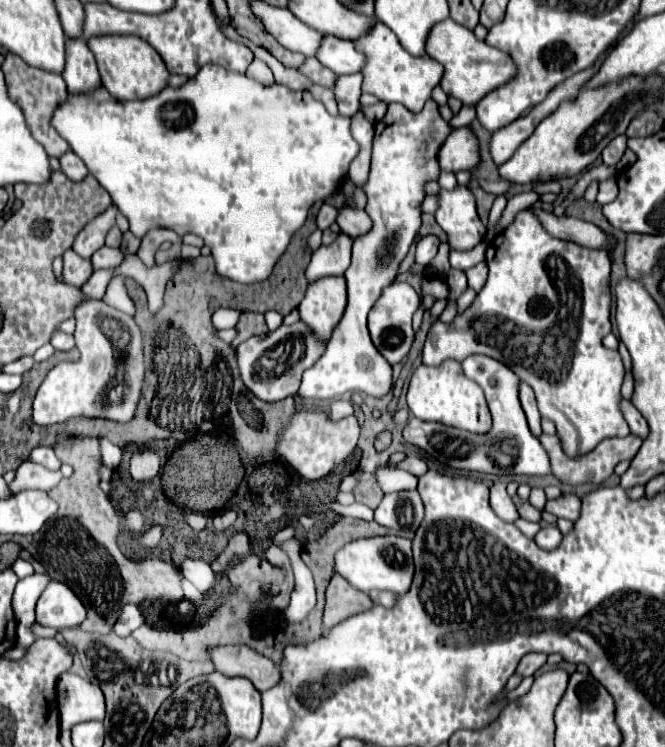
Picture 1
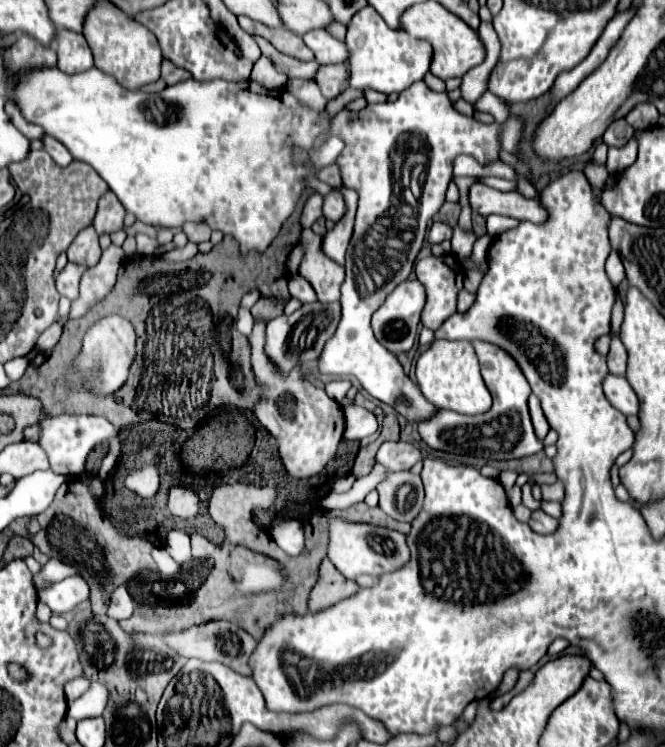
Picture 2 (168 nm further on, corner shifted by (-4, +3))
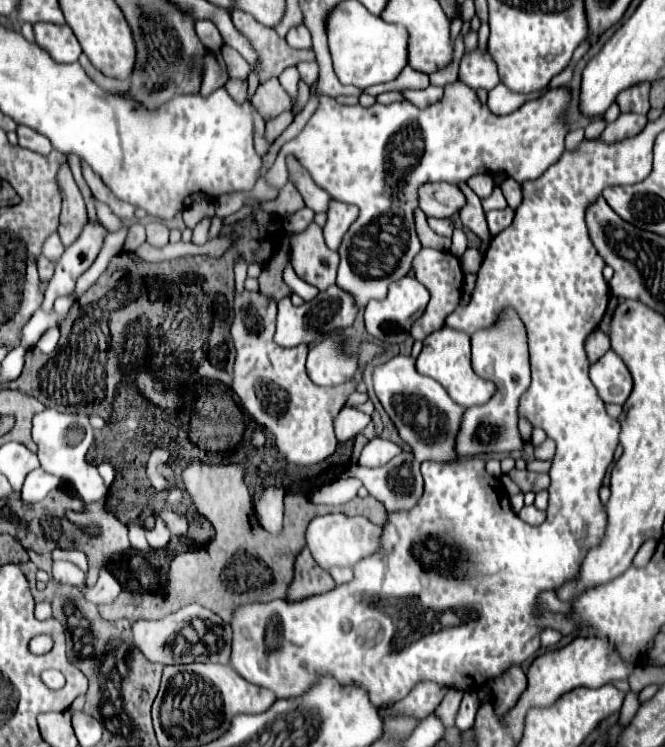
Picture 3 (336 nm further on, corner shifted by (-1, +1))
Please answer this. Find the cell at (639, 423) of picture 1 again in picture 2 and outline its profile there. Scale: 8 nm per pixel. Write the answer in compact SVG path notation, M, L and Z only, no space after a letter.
M610 373L604 379L604 395L624 415L638 415L640 413L638 397L632 391L630 383L626 381L626 377L616 377L616 375Z

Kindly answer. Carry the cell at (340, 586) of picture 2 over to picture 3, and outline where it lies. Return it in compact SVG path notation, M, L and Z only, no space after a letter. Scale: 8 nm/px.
M303 547L295 559L295 573L293 573L293 581L289 583L289 589L287 589L287 599L299 601L303 597L309 597L309 595L315 595L321 591L329 591L329 589L333 589L333 585L335 585L335 581L331 579L331 575L327 575L325 569L321 569L317 563L313 563L309 549Z

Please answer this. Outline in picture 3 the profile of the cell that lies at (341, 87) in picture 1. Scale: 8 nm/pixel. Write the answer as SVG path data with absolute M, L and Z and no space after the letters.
M297 63L297 71L307 85L317 81L317 77L319 77L319 65L317 63Z

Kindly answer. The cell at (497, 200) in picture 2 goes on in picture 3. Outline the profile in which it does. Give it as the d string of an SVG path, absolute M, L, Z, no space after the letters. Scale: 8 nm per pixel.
M423 183L419 187L419 209L427 217L451 217L465 205L465 195L449 183Z

